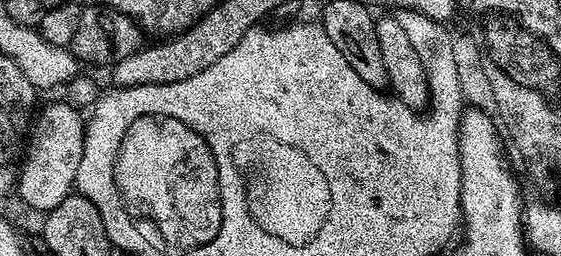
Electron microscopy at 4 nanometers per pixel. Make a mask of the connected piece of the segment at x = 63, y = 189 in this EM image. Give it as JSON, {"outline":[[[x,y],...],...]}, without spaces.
{"outline":[[[67,101],[52,103],[42,111],[35,116],[30,128],[30,146],[25,150],[20,164],[18,195],[20,191],[20,199],[26,206],[33,207],[39,213],[47,213],[62,205],[67,195],[73,194],[78,164],[82,162],[86,119],[81,108]]]}

